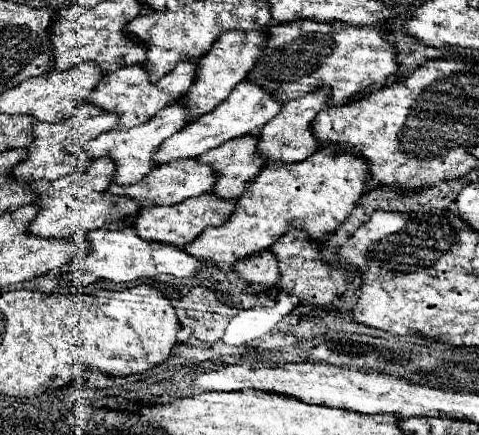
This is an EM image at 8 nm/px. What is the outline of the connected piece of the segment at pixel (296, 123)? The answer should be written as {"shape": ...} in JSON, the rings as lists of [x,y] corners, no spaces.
{"shape":[[[315,90],[311,94],[305,94],[303,98],[295,98],[291,102],[285,102],[281,106],[281,112],[261,128],[257,152],[263,158],[267,158],[265,162],[293,164],[293,162],[303,162],[313,152],[317,152],[319,142],[315,142],[315,138],[311,134],[311,120],[325,106],[325,102],[327,102],[327,90]]]}

